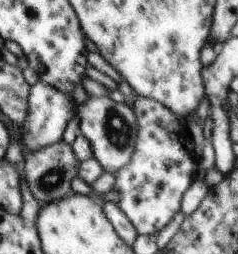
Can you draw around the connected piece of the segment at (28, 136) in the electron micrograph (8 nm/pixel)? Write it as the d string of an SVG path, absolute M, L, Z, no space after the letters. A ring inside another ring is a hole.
M39 82L32 87L30 111L24 124L24 144L32 151L63 142L65 130L79 112L70 97L58 88Z

